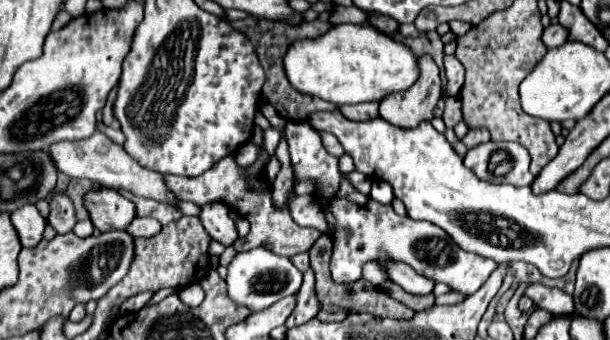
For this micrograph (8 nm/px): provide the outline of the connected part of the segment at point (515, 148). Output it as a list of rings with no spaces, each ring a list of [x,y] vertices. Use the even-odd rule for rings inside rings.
[[[488,141],[484,145],[476,145],[468,149],[464,165],[488,183],[510,183],[524,187],[534,181],[534,175],[528,171],[530,155],[520,143]]]

